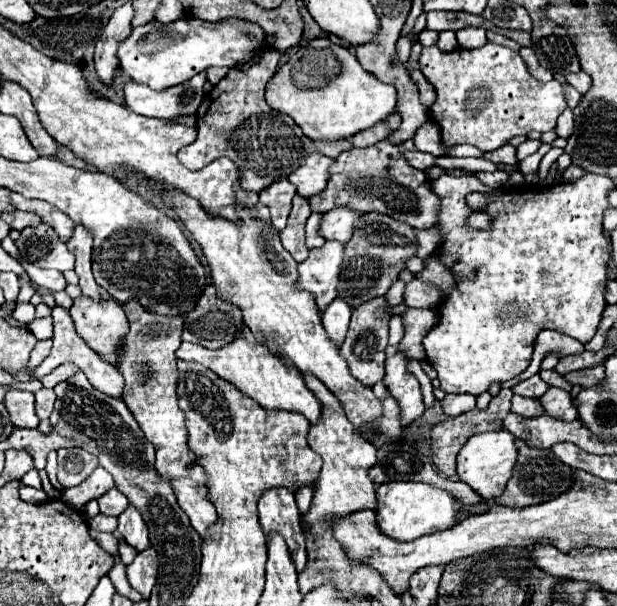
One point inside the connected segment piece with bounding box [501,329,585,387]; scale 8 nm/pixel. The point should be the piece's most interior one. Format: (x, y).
(547, 341)

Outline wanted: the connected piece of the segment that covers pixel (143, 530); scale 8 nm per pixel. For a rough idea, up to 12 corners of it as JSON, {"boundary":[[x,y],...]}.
{"boundary":[[129,505],[119,515],[123,539],[143,551],[149,531],[137,507]]}

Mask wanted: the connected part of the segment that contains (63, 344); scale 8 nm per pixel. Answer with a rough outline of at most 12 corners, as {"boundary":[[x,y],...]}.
{"boundary":[[53,309],[53,349],[31,379],[75,363],[93,387],[121,397],[123,377],[79,335],[69,311]]}

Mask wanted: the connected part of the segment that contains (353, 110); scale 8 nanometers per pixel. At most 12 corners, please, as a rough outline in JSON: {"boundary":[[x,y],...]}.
{"boundary":[[343,45],[299,47],[265,91],[313,141],[351,139],[397,91]]}

